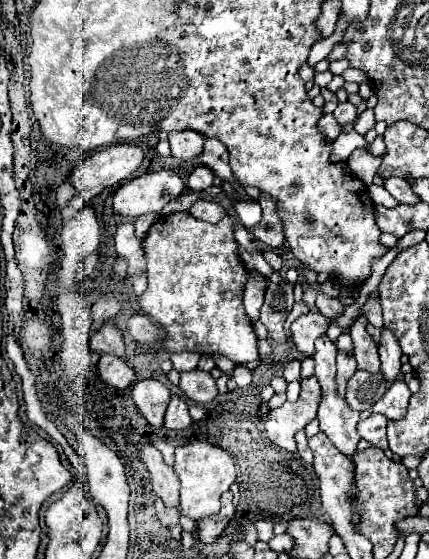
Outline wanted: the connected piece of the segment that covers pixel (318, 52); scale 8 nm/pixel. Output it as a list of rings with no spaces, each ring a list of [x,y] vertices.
[[[338,17],[336,31],[330,37],[320,39],[312,46],[308,57],[308,64],[313,70],[315,65],[325,59],[332,49],[342,41],[346,29],[348,29],[348,19],[346,17]]]

